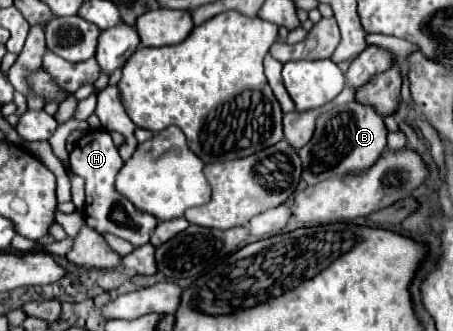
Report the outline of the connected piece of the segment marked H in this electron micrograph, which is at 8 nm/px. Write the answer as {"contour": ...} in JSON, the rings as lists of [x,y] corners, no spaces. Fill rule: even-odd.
{"contour":[[[104,129],[86,133],[74,145],[74,151],[70,153],[70,169],[76,175],[86,179],[86,205],[84,205],[84,211],[82,211],[86,225],[94,227],[94,231],[100,233],[100,235],[110,233],[110,235],[116,235],[116,237],[126,239],[132,245],[140,247],[140,245],[150,241],[150,235],[152,235],[154,227],[158,225],[158,221],[150,213],[138,211],[128,199],[124,199],[114,189],[114,179],[116,179],[116,173],[120,171],[122,165],[124,165],[124,161],[120,159],[118,149],[114,147],[110,133],[104,131]]]}

